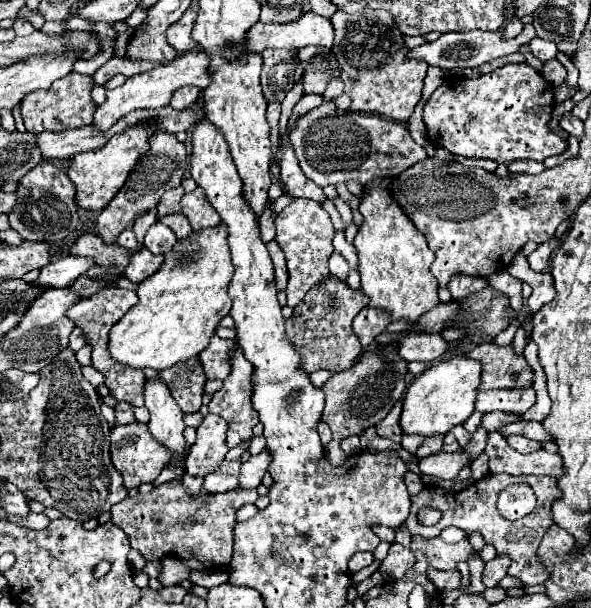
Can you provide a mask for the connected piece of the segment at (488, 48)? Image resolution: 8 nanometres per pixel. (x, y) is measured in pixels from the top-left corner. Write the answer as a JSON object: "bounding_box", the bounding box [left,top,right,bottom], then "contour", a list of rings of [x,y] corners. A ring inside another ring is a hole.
{"bounding_box":[407,25,535,69],"contour":[[[525,25],[523,31],[509,41],[503,41],[501,31],[467,31],[467,33],[443,33],[437,41],[423,43],[415,49],[407,51],[407,59],[419,59],[425,61],[427,65],[441,67],[441,69],[463,69],[463,67],[479,67],[487,61],[493,61],[503,55],[515,53],[523,43],[529,43],[535,37],[535,27]]]}

